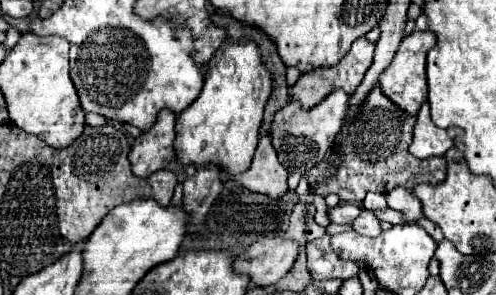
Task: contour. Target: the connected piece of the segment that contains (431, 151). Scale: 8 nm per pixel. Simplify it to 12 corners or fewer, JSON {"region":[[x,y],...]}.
{"region":[[429,104],[417,114],[409,152],[415,158],[443,156],[451,146],[449,130],[431,122]]}

